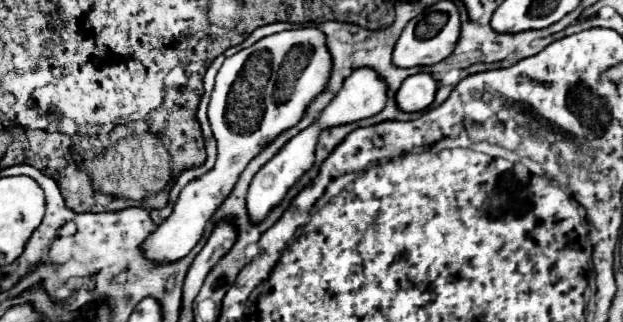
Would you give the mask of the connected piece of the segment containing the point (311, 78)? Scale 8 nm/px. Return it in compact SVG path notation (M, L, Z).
M313 26L265 36L227 58L217 72L209 102L209 122L213 134L217 134L217 162L213 170L181 190L171 216L139 246L141 254L153 264L171 264L187 256L201 240L207 220L229 196L249 160L275 136L293 128L303 118L309 102L327 88L329 72L331 56L325 46L325 36Z

